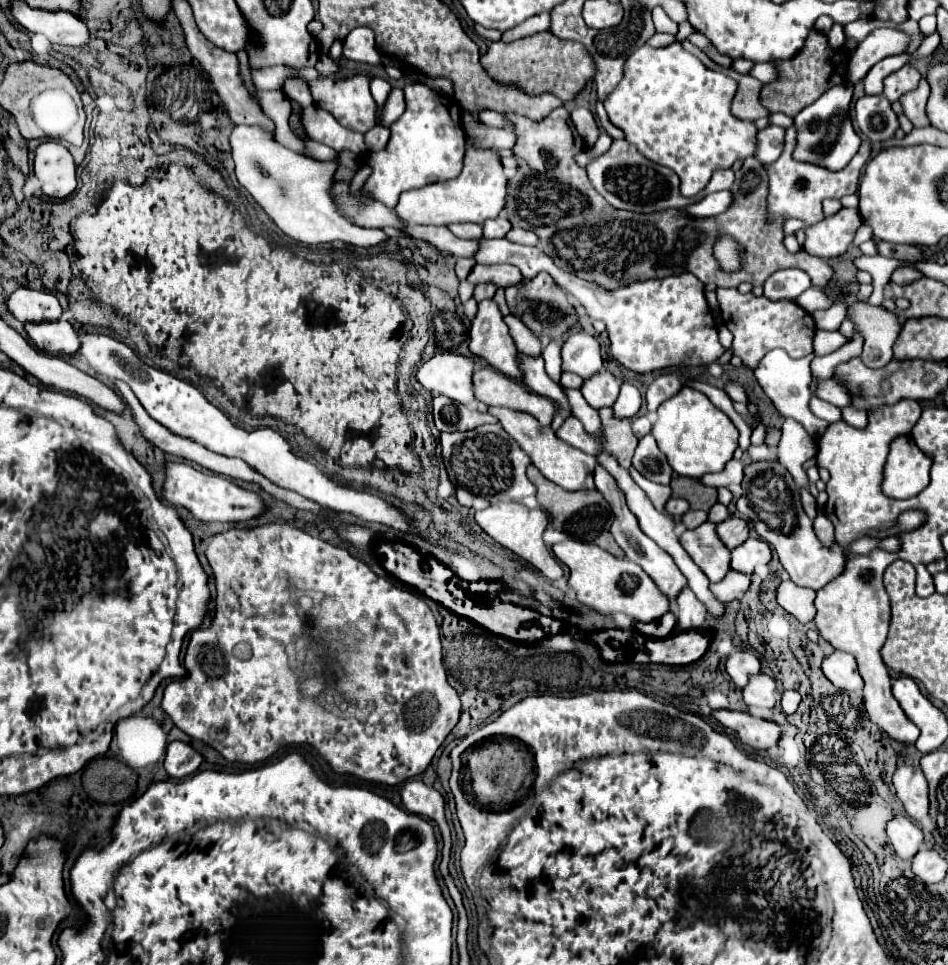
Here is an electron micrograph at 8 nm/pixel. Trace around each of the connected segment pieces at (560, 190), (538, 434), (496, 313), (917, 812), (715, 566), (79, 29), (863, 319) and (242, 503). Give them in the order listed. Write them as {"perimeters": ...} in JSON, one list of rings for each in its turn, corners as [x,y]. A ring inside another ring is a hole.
{"perimeters":[[[[565,107],[555,109],[547,119],[543,119],[539,123],[529,121],[527,117],[515,115],[515,113],[505,113],[505,119],[511,123],[511,131],[515,135],[515,145],[511,151],[513,151],[515,159],[519,161],[515,177],[509,179],[509,195],[505,201],[507,219],[513,227],[535,231],[541,241],[541,249],[561,269],[571,271],[585,281],[593,281],[595,285],[601,285],[603,289],[619,289],[629,283],[635,283],[635,281],[661,279],[661,277],[679,275],[683,271],[689,271],[701,283],[715,283],[717,287],[736,288],[743,281],[747,281],[751,285],[763,285],[775,271],[791,269],[791,267],[805,271],[811,277],[811,283],[815,287],[825,287],[829,283],[829,279],[833,277],[833,269],[827,265],[825,259],[807,255],[805,251],[791,255],[785,249],[783,231],[781,231],[783,221],[777,221],[777,225],[765,225],[767,187],[743,185],[743,189],[735,195],[735,199],[727,211],[723,211],[715,217],[705,217],[705,219],[689,217],[689,215],[681,213],[679,209],[665,209],[665,211],[647,213],[647,215],[619,211],[619,209],[613,209],[601,195],[599,195],[599,203],[597,203],[597,191],[589,183],[585,169],[577,167],[573,163],[573,155],[577,151],[581,151],[583,143],[579,139],[579,149],[573,149],[575,137],[573,137],[573,129],[571,129],[571,117]],[[723,235],[733,237],[737,241],[737,245],[741,245],[743,257],[741,257],[741,269],[737,272],[723,272],[721,265],[717,263],[717,259],[713,255],[713,249],[709,249],[709,241],[713,241],[713,239],[717,241],[717,237],[723,237]]],[[[489,407],[489,413],[499,419],[503,429],[519,443],[519,447],[531,457],[531,463],[555,485],[567,489],[567,491],[579,491],[579,489],[595,489],[593,485],[593,471],[597,465],[597,459],[593,455],[583,453],[581,449],[575,449],[571,445],[565,445],[561,439],[555,437],[551,427],[541,427],[535,417],[505,409],[505,407]]],[[[481,301],[477,317],[471,325],[469,349],[473,355],[485,359],[495,371],[523,383],[517,347],[509,335],[497,303]]],[[[899,765],[893,775],[893,785],[909,817],[919,821],[921,817],[927,815],[929,799],[927,799],[927,779],[923,771],[911,765]]],[[[705,521],[697,529],[685,531],[679,537],[679,543],[689,553],[689,557],[697,563],[697,567],[707,575],[711,583],[721,581],[729,571],[729,549],[721,545],[715,525]]],[[[11,1],[11,17],[25,27],[29,33],[43,33],[51,43],[81,47],[89,43],[87,27],[69,11],[57,9],[39,9],[31,7],[25,1]]],[[[851,303],[849,317],[857,331],[865,337],[861,355],[863,363],[871,369],[885,367],[893,359],[891,347],[901,329],[895,313],[889,313],[883,307],[871,307],[867,303]]],[[[167,463],[163,481],[163,499],[171,505],[181,505],[199,521],[249,521],[263,513],[263,501],[257,493],[237,487],[223,475],[203,473],[187,463]]]]}

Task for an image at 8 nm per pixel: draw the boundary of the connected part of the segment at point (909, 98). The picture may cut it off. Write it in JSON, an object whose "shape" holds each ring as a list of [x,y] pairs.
{"shape":[[[921,79],[919,87],[905,93],[905,97],[901,97],[901,105],[903,105],[903,113],[907,115],[907,119],[915,125],[915,127],[925,127],[929,125],[927,121],[927,115],[925,115],[925,105],[927,105],[927,99],[929,99],[929,87],[927,87],[927,81]]]}

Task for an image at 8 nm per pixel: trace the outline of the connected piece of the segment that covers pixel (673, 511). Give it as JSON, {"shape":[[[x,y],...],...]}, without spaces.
{"shape":[[[669,499],[667,505],[665,505],[665,511],[677,519],[677,517],[681,517],[685,511],[689,511],[689,503],[687,503],[685,499]]]}

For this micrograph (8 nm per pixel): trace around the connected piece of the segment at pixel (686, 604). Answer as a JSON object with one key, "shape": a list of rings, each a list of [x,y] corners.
{"shape":[[[687,587],[679,593],[677,601],[675,601],[675,617],[677,617],[677,625],[675,625],[675,633],[679,631],[691,631],[691,629],[701,629],[703,621],[705,621],[705,607],[697,601],[695,593]]]}

